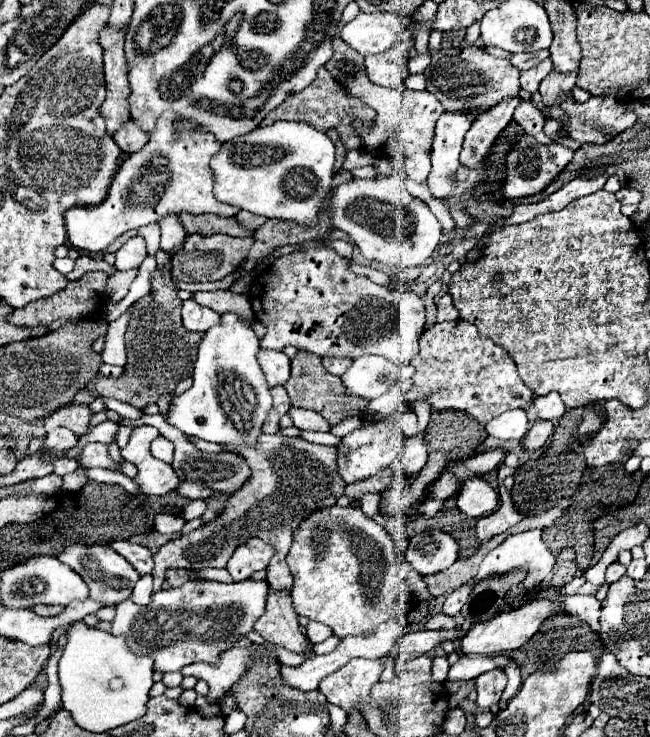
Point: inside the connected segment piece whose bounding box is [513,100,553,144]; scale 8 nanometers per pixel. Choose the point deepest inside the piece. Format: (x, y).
(531, 118)

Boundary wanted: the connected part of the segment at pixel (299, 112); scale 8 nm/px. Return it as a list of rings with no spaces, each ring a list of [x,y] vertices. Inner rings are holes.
[[[319,68],[317,72],[317,78],[303,90],[303,92],[297,92],[293,96],[287,96],[287,100],[283,104],[279,104],[279,108],[275,108],[273,112],[269,112],[269,116],[261,122],[261,126],[271,126],[275,124],[277,120],[299,120],[299,122],[307,122],[311,124],[313,128],[321,130],[321,132],[327,132],[331,128],[335,128],[347,148],[349,150],[361,150],[365,148],[361,136],[357,134],[355,130],[355,122],[371,122],[375,120],[375,110],[369,108],[367,104],[363,104],[359,98],[351,96],[341,84],[337,84],[337,80],[327,72],[327,68]]]

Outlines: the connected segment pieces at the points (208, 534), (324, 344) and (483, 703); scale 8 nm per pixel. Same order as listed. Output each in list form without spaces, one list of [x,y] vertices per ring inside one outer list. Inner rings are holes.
[[[275,432],[261,434],[255,446],[237,448],[235,452],[247,460],[253,472],[251,480],[229,498],[225,512],[217,516],[217,520],[159,548],[159,552],[153,556],[155,590],[161,588],[165,580],[163,572],[169,568],[225,568],[235,548],[251,536],[263,538],[275,548],[275,556],[271,558],[267,568],[267,582],[271,590],[287,594],[293,590],[293,576],[285,562],[285,556],[291,548],[293,530],[307,516],[311,516],[311,512],[325,506],[333,506],[345,490],[345,482],[337,472],[337,448],[311,444],[303,438],[287,438]]]
[[[311,248],[311,250],[301,250],[301,252],[293,252],[293,254],[287,254],[287,256],[281,256],[271,268],[263,270],[257,278],[255,278],[255,284],[251,286],[251,292],[249,292],[249,300],[251,300],[251,306],[253,306],[253,312],[255,312],[255,318],[263,322],[263,326],[267,328],[267,334],[265,338],[261,340],[261,346],[263,348],[273,348],[273,350],[283,350],[285,346],[295,346],[297,350],[307,350],[307,352],[313,352],[317,356],[347,356],[347,358],[359,358],[359,356],[365,356],[365,354],[377,354],[377,356],[383,356],[387,360],[391,360],[393,364],[399,364],[399,366],[405,366],[409,364],[417,352],[419,352],[419,338],[421,334],[425,332],[425,326],[427,326],[427,318],[425,318],[425,302],[413,294],[413,292],[407,292],[407,290],[389,290],[389,288],[383,288],[379,284],[373,284],[371,280],[363,278],[363,276],[357,276],[353,274],[349,268],[349,262],[345,258],[341,258],[335,250],[331,248]]]
[[[491,670],[491,672],[485,672],[476,678],[477,699],[475,703],[477,706],[482,709],[489,709],[493,703],[497,704],[500,700],[498,697],[505,690],[507,681],[507,676],[503,670]]]

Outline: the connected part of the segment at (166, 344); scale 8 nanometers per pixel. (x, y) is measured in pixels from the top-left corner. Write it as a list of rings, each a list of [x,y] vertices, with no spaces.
[[[171,264],[157,266],[151,274],[151,292],[133,304],[133,314],[125,332],[127,368],[119,378],[99,378],[95,386],[99,396],[115,398],[135,408],[145,408],[147,404],[155,404],[161,394],[175,390],[179,380],[193,376],[195,352],[203,334],[183,328],[183,300],[179,300],[179,290],[171,282],[169,266]]]

